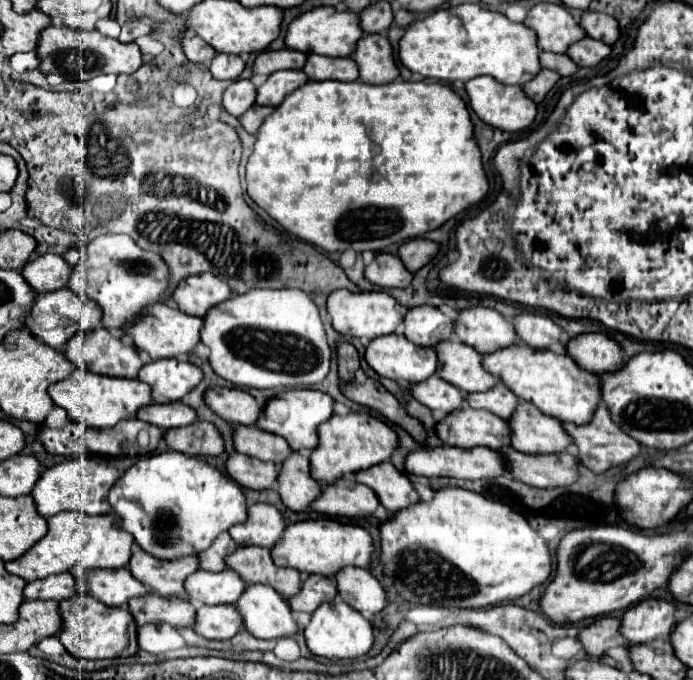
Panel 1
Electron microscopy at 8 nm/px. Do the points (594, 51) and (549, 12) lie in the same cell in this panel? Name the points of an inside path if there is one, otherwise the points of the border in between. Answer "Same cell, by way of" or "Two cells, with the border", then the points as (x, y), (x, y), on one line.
Two cells, with the border (566, 54), (568, 47), (571, 46), (572, 43), (575, 43), (576, 41), (579, 41), (580, 39), (583, 39), (587, 36)

